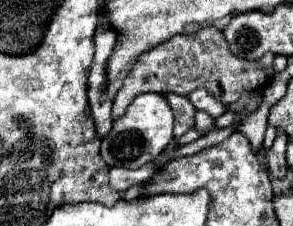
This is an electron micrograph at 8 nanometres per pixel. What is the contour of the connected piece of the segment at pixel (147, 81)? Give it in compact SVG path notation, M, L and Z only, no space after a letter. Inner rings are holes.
M204 28L194 32L192 36L174 36L164 44L144 52L138 62L134 64L128 80L116 94L112 102L112 120L124 116L126 108L132 100L142 92L160 92L160 94L180 94L188 96L192 90L206 88L216 100L222 104L234 104L242 98L242 94L252 90L262 90L274 76L274 54L264 54L260 60L242 60L232 56L222 30L218 28Z

